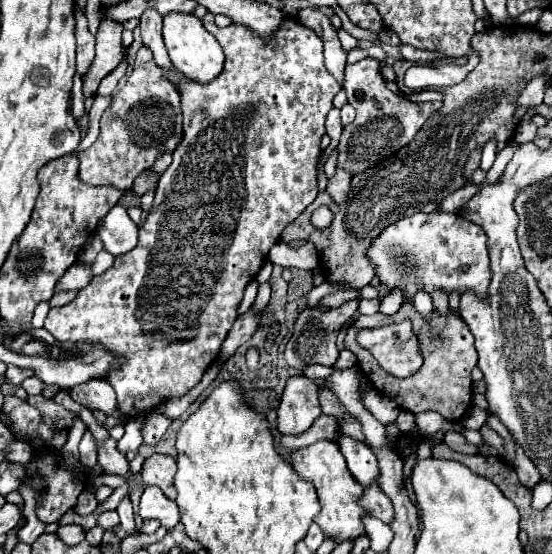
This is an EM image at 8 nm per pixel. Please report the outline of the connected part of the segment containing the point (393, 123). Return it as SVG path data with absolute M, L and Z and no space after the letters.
M363 58L355 64L349 64L345 68L343 90L347 92L349 104L357 110L357 116L349 126L343 128L341 140L337 144L337 168L343 166L343 170L347 170L351 176L361 174L363 170L379 164L387 154L395 154L407 146L425 120L441 108L441 102L415 104L393 94L387 88L379 72L379 60L375 58Z

